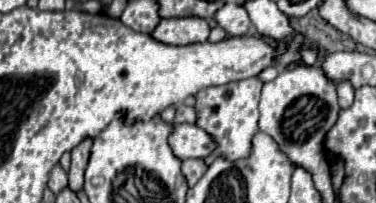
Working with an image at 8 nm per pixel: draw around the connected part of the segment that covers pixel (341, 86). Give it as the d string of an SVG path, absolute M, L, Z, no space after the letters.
M344 80L344 82L336 82L336 88L338 88L340 108L348 108L354 102L354 88L352 88L352 84L348 80Z

